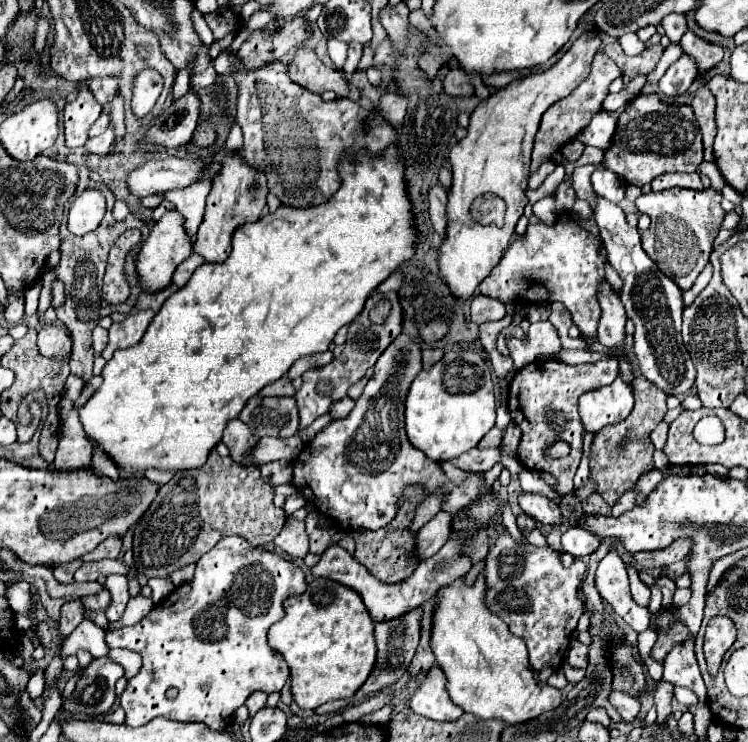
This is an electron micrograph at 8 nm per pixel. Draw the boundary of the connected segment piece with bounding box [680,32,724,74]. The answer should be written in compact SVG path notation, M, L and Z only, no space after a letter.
M686 32L680 40L680 46L682 46L682 52L690 58L696 60L696 66L698 66L698 74L704 74L708 70L712 70L724 56L724 48L718 46L718 44L710 44L702 38L698 38L696 34L692 32Z

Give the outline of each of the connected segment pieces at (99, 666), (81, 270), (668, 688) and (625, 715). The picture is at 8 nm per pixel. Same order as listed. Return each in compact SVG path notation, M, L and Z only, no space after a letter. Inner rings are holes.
M108 656L94 658L90 666L82 670L76 682L76 690L68 700L64 700L62 708L70 714L88 714L88 716L108 714L116 700L114 684L120 676L124 676L124 668L114 664ZM88 688L90 688L90 704L82 704L82 692Z
M104 190L106 200L108 200L108 208L106 208L106 216L100 222L100 226L94 232L88 232L84 236L74 236L67 228L67 214L69 212L71 202L65 204L64 213L60 226L60 262L54 266L54 274L58 280L64 282L64 294L66 300L62 306L56 308L56 316L58 320L62 320L62 324L72 332L72 356L70 356L70 370L72 374L90 380L92 378L92 364L94 364L94 350L92 350L92 330L98 326L98 320L102 318L102 314L112 314L112 312L120 312L120 306L112 306L104 300L102 296L102 278L104 278L104 270L106 270L106 262L108 262L108 252L114 246L114 242L118 240L118 236L126 230L126 228L140 228L142 222L136 220L134 216L128 216L126 220L116 220L112 216L112 206L114 206L114 194Z
M660 684L658 690L654 692L654 706L658 710L658 718L656 718L656 726L662 726L668 722L670 718L670 702L672 702L672 684Z
M612 692L610 702L618 708L624 722L634 722L638 718L638 714L640 714L642 704L634 696L628 696L628 694L622 694L622 692Z

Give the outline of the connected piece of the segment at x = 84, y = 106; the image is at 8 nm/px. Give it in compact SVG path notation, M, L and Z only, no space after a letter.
M80 86L76 92L76 100L64 106L64 130L68 148L86 144L86 132L102 112L102 106L96 102L88 86Z

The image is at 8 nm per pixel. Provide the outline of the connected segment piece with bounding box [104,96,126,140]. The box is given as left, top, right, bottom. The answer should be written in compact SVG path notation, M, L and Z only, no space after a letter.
M116 96L112 102L104 106L104 112L110 112L110 122L116 124L116 140L120 140L126 132L124 128L124 100L122 96Z

